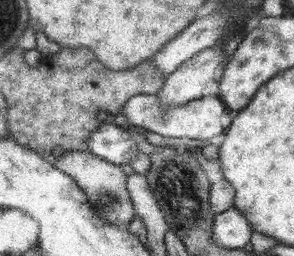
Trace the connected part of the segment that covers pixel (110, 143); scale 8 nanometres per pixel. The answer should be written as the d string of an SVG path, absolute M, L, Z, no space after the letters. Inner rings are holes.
M103 124L100 128L88 138L89 151L96 157L101 157L114 165L124 165L130 163L141 151L137 143L132 139L132 133L113 124Z

